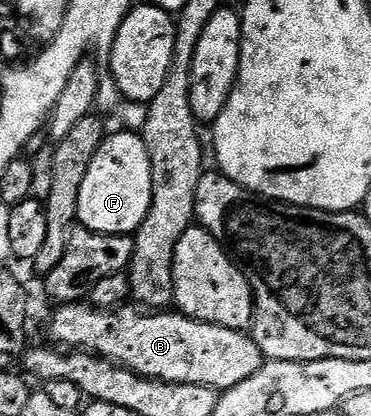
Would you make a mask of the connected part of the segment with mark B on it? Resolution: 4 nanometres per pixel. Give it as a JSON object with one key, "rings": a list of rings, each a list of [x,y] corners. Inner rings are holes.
{"rings":[[[85,301],[67,303],[56,310],[49,319],[49,335],[54,344],[100,355],[148,379],[207,385],[220,393],[239,385],[239,381],[247,381],[263,362],[252,334],[232,331],[214,323],[200,323],[180,313],[142,313],[133,305],[103,311]]]}

